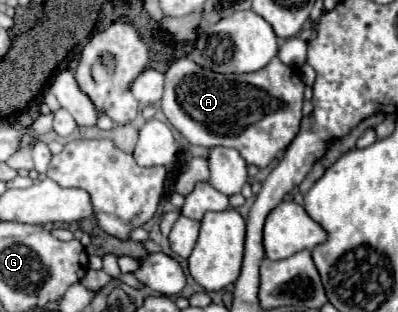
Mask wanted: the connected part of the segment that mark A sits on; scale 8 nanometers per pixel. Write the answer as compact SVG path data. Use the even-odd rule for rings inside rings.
M273 58L265 68L251 74L217 74L199 68L193 60L175 60L165 72L165 92L161 110L167 120L191 144L213 148L229 146L239 150L247 164L269 166L285 150L301 124L303 88L297 70ZM261 110L269 110L261 114ZM247 120L257 120L247 126Z

